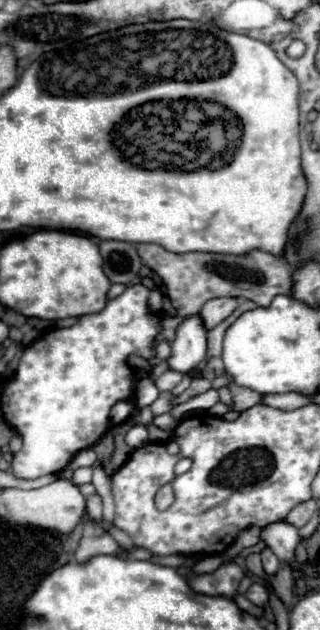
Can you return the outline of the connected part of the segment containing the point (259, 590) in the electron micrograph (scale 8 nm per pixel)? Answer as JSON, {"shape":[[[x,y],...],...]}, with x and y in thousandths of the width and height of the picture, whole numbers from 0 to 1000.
{"shape":[[[788,925],[781,935],[775,935],[775,941],[769,941],[769,951],[788,954],[794,960],[819,963],[819,960],[838,957],[838,938],[813,925]]]}

